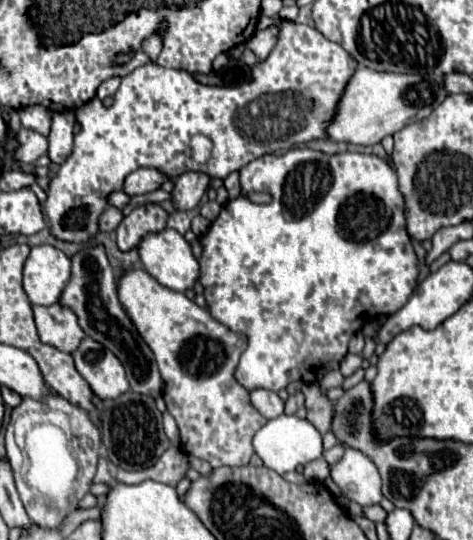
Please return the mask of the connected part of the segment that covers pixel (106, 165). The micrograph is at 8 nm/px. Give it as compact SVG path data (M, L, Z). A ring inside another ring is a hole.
M260 16L261 26L278 26L278 43L270 51L268 59L252 67L252 81L236 87L208 87L200 85L190 73L178 69L166 69L160 65L144 65L126 75L114 95L112 107L104 107L98 97L82 105L76 111L78 133L74 135L74 149L68 159L60 165L58 173L50 177L46 189L46 201L42 213L48 221L50 233L58 241L66 243L88 243L96 241L100 215L108 207L108 195L122 189L124 179L140 167L164 169L168 179L176 179L184 171L204 171L210 177L226 179L232 171L240 171L250 161L274 153L278 149L290 149L292 145L306 143L310 139L324 139L326 125L332 121L336 103L344 91L344 85L356 69L356 59L346 53L338 43L326 39L318 29L286 19L272 19ZM206 135L212 141L212 157L206 163L196 163L188 155L190 137Z

